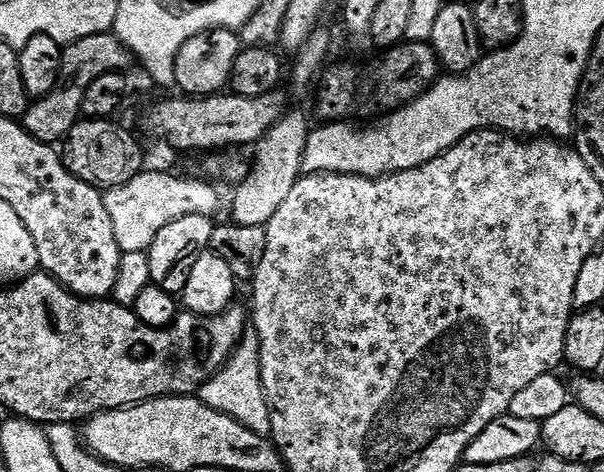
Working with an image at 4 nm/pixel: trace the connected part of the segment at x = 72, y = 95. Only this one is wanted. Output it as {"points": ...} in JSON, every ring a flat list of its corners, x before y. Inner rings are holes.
{"points":[[114,33,81,37,75,43,66,44,63,47,63,68,57,85,45,98,34,100,28,106,26,116,21,123,24,130,39,142,62,144,83,114,82,102,93,81,106,74,126,72,131,59,133,59,132,52,128,51,127,46]]}

